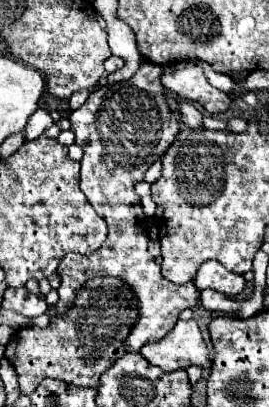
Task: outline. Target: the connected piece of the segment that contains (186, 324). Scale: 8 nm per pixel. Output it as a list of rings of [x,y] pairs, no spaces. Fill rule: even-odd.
[[[179,319],[175,327],[157,343],[147,343],[139,351],[151,365],[161,367],[165,373],[177,369],[189,369],[197,365],[209,369],[209,349],[201,337],[201,329],[195,319]]]

